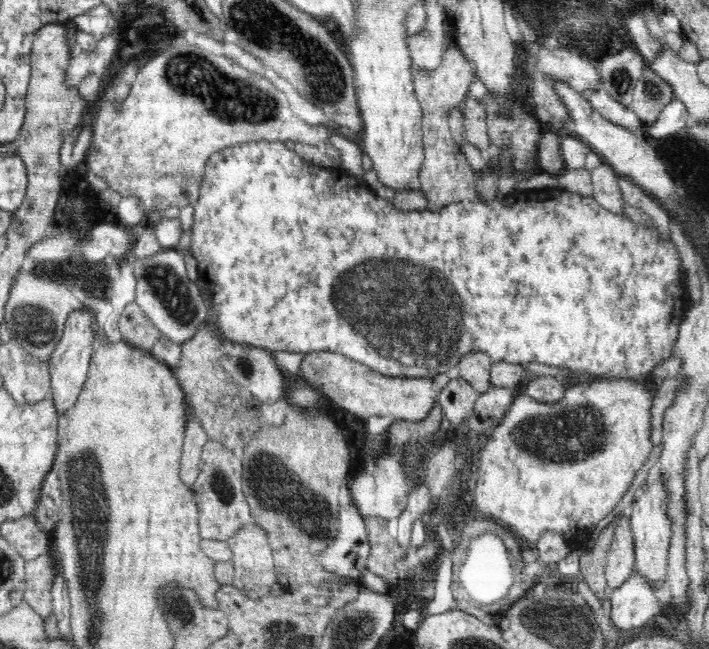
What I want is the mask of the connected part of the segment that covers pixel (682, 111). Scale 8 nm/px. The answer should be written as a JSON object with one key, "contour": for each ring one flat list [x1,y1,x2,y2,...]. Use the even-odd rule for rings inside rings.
{"contour":[[672,100,660,111,660,116,643,128,644,137,656,140,680,133,688,124,686,106,680,100]]}

